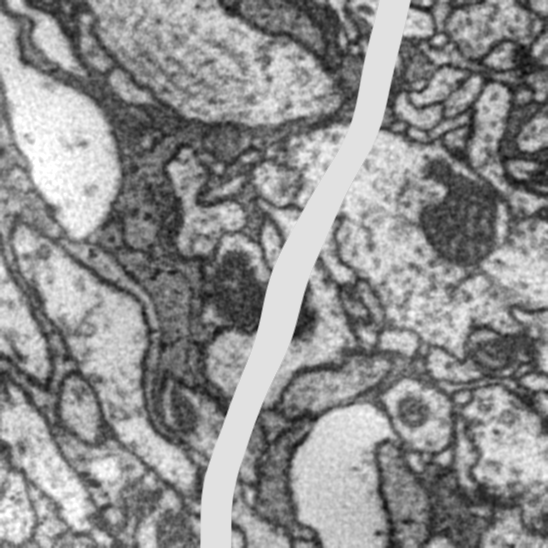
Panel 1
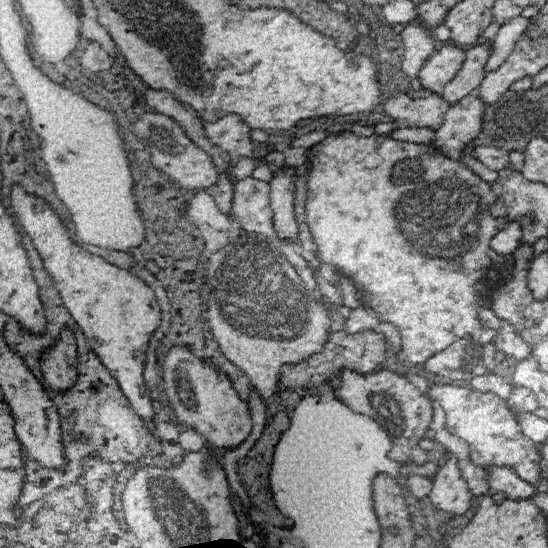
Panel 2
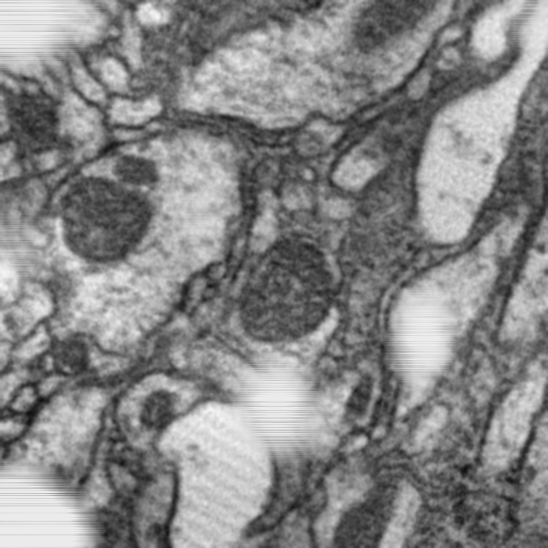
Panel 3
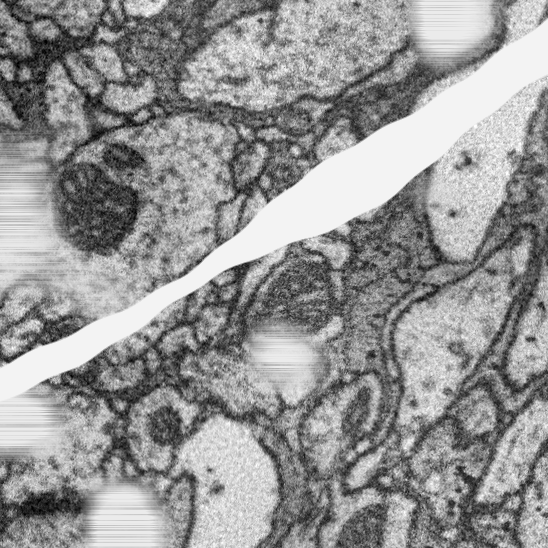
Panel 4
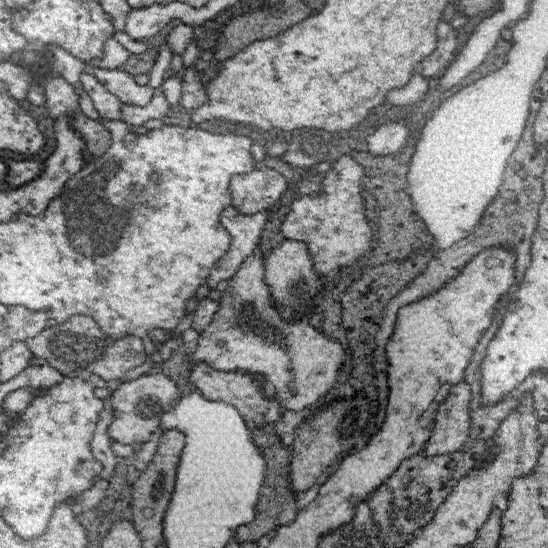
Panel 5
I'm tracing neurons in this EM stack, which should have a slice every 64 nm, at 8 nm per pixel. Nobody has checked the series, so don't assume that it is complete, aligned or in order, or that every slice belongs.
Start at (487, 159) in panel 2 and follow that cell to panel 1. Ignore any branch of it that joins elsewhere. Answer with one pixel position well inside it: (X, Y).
(525, 171)

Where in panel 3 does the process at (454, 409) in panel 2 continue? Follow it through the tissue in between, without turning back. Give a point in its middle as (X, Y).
(62, 438)

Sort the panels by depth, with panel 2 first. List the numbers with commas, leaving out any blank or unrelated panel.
2, 3, 4, 1, 5

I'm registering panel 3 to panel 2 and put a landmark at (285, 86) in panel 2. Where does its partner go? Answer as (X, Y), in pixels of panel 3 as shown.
(262, 86)

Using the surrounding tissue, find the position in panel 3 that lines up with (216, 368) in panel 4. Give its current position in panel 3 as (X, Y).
(211, 359)

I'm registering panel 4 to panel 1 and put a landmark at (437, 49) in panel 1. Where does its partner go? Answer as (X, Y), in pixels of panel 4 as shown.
(114, 30)

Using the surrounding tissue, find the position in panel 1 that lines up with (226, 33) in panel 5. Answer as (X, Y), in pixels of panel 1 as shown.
(311, 30)

